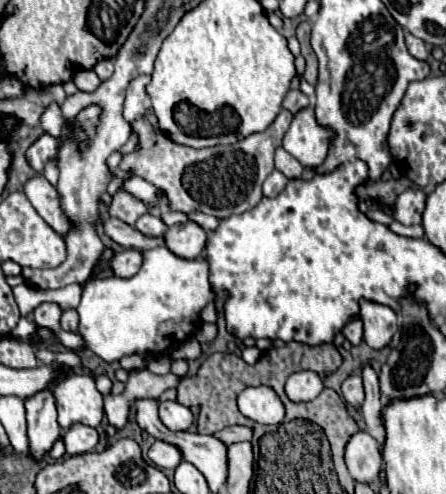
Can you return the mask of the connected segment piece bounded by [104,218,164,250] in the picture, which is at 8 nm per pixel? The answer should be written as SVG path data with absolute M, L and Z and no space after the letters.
M110 218L104 222L106 234L118 242L124 248L138 248L138 250L148 250L148 248L158 248L164 246L162 236L144 236L140 230L136 230L130 224L124 224L120 218Z

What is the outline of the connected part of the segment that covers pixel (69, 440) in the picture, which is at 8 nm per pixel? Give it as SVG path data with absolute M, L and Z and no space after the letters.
M74 424L70 430L64 432L64 444L66 444L66 454L74 456L74 454L84 454L84 452L92 452L94 446L98 444L98 432L96 428L84 426L84 424Z

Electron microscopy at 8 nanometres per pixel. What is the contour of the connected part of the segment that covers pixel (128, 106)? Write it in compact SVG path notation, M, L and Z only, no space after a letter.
M138 76L128 86L126 100L124 100L124 110L122 110L126 122L132 122L132 120L138 120L138 118L144 116L144 112L146 112L144 98L146 98L146 84L148 82L150 82L150 76Z

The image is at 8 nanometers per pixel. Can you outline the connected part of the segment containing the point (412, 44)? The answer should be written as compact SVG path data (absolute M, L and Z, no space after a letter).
M406 32L406 48L408 48L408 52L410 52L414 58L418 58L418 60L426 60L426 58L428 58L426 42L420 40L420 38L416 38L416 36L412 36L410 32Z

